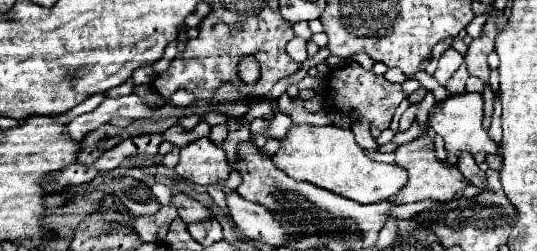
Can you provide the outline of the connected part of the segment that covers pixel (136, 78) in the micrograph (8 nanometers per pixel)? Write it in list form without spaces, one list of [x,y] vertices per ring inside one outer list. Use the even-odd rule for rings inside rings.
[[[143,66],[143,68],[137,68],[131,78],[135,84],[151,84],[155,78],[155,72],[151,66]]]

